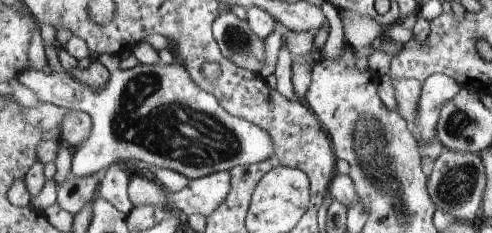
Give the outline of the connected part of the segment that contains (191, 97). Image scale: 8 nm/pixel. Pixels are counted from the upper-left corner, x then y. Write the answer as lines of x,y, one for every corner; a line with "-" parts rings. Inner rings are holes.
38,23
38,27
40,29
41,38
45,38
45,46
48,48
46,57
49,59
49,63
52,68
52,73
45,74
42,71
36,70
27,70
24,74
19,76
21,82
23,82
24,86
31,89
38,98
39,102
48,102
56,104
56,106
62,106
67,109
79,109
89,113
89,116
92,118
92,133
89,137
89,140
84,145
81,145
79,148
75,150
71,150
71,159
70,159
70,168
69,174
75,177
92,177
93,175
102,175
105,171
108,170
109,167
113,166
115,163
124,163
127,160
141,160
141,162
146,162
147,164
152,164
157,168
168,168
183,174
190,181
195,179
200,179
206,176
211,176
215,173
233,171
235,167
241,167
246,165
257,164
263,161
266,161
269,157
272,157
276,151
276,144
274,143
274,138
271,132
267,129
261,128
251,122
247,122
247,120
235,117
235,115
231,114
221,103
220,100
217,100
217,97
210,92
207,92
204,88
201,88
200,85
193,80
193,77
189,74
188,69
184,67
184,65
180,61
172,62
168,65
159,63
158,65
144,65
138,63
132,69
121,69
117,68
117,57
118,55
113,55
113,68
115,70
111,70
111,80
108,80
108,84
104,87
97,89
93,89
90,86
84,85
81,81
75,79
66,68
61,66
61,62
59,62
59,58
57,57
57,52
48,47
53,40
55,39
56,29
52,24
41,24

